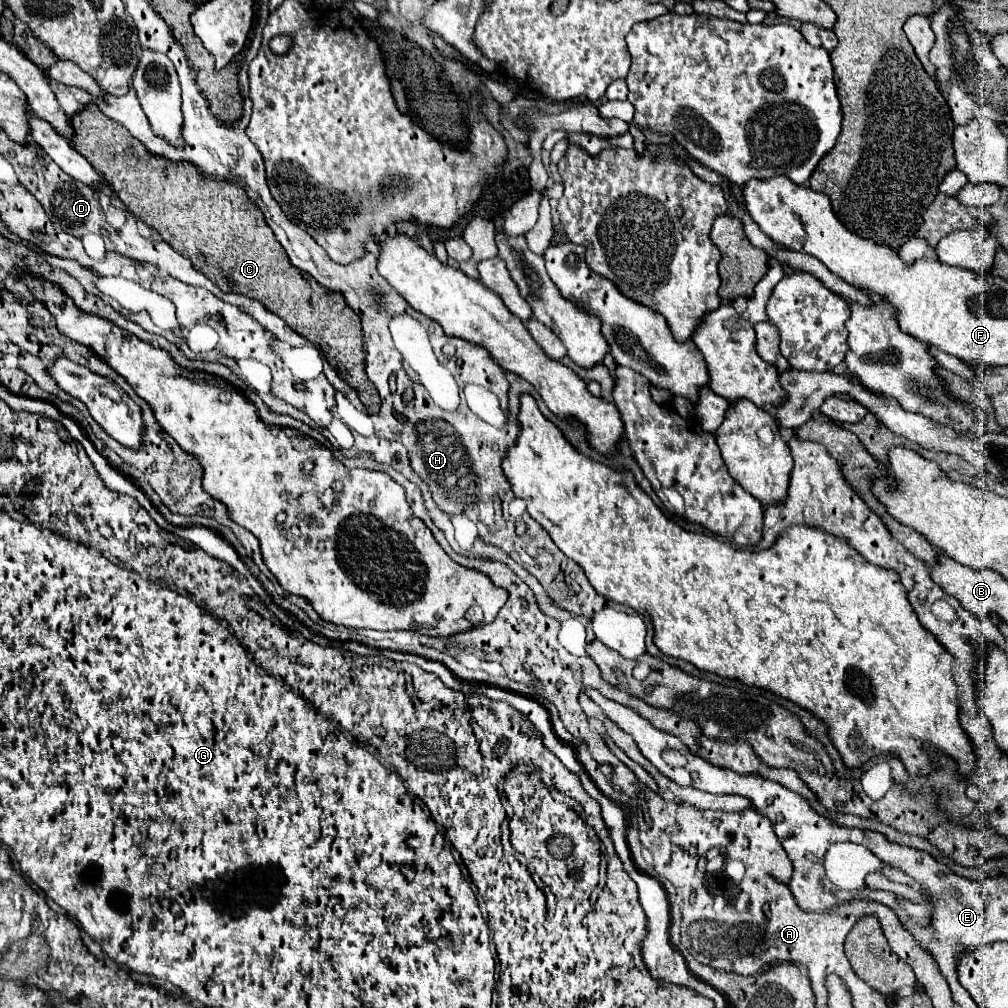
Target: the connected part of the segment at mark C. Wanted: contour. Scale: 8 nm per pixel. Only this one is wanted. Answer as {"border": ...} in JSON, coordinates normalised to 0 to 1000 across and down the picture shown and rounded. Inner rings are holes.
{"border":[[[87,104],[81,112],[73,114],[71,122],[75,128],[75,136],[71,138],[73,148],[77,148],[77,152],[81,152],[89,160],[89,164],[105,178],[105,182],[113,188],[117,197],[133,215],[141,217],[145,223],[157,229],[179,253],[190,259],[192,267],[200,269],[222,291],[236,291],[258,299],[266,309],[280,314],[296,332],[300,332],[306,338],[315,338],[315,342],[319,342],[321,346],[321,354],[325,356],[325,360],[343,380],[347,380],[355,388],[355,394],[361,400],[363,408],[367,412],[377,408],[375,388],[365,378],[361,368],[357,314],[341,301],[339,291],[325,289],[312,275],[288,263],[284,249],[274,239],[270,227],[262,221],[258,207],[246,197],[244,189],[236,182],[212,178],[200,180],[192,164],[175,164],[161,156],[149,154],[143,146],[133,146],[133,136],[125,128],[121,128],[121,124],[103,116],[95,104]]]}

